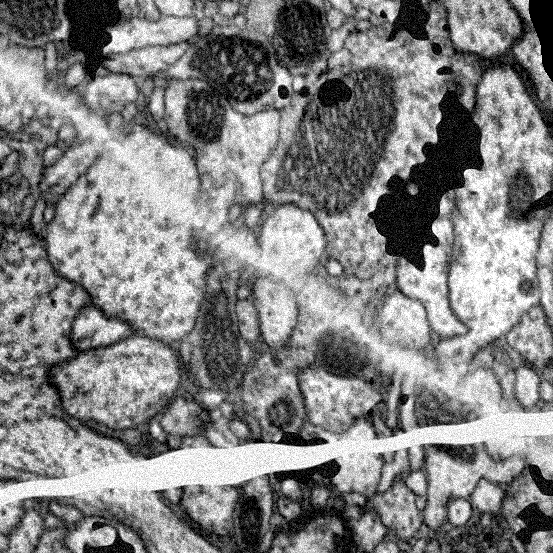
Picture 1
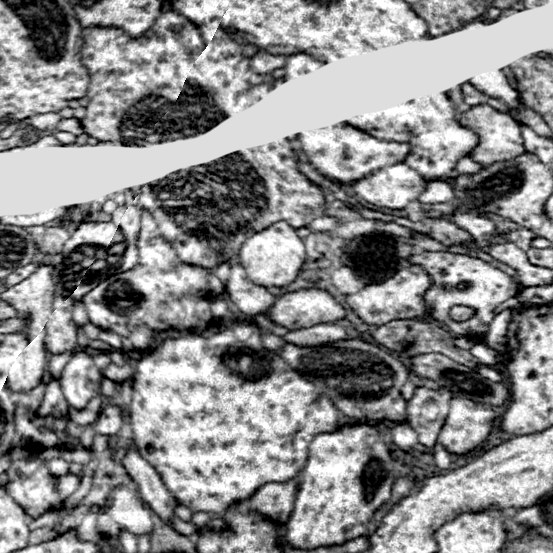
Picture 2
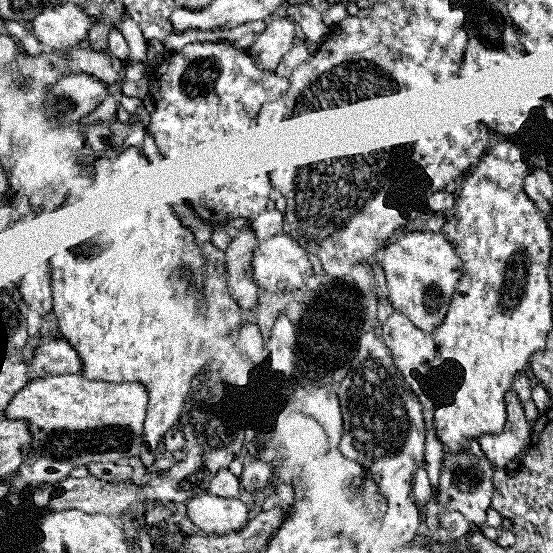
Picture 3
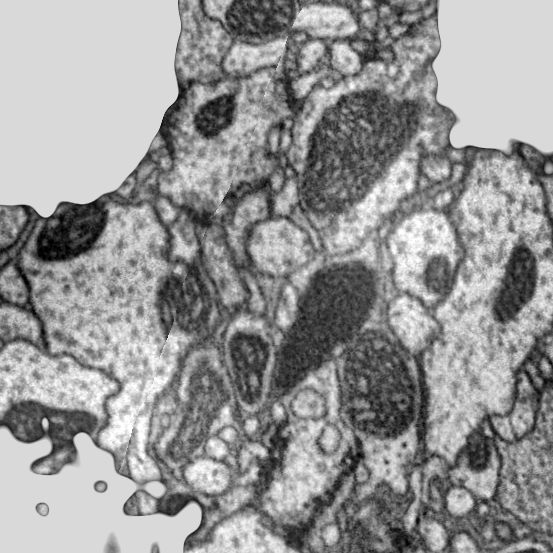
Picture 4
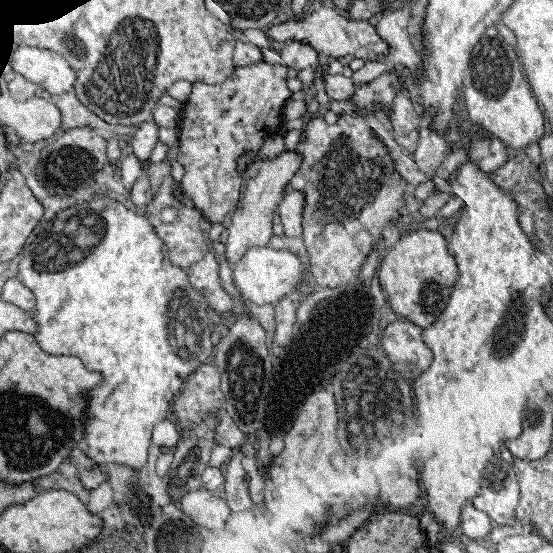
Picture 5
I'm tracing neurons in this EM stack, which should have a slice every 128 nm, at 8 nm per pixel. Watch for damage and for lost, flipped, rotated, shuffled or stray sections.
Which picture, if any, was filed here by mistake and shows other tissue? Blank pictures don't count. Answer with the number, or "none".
none

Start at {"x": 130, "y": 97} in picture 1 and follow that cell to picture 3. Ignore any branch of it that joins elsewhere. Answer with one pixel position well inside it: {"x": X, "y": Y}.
{"x": 74, "y": 96}

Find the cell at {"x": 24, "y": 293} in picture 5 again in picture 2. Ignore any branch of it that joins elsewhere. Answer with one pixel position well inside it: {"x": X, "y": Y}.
{"x": 150, "y": 483}

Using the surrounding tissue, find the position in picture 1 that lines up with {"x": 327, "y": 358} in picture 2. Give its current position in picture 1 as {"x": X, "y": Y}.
{"x": 222, "y": 324}

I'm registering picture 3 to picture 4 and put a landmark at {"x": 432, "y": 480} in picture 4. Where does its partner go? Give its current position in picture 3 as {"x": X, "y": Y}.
{"x": 430, "y": 511}

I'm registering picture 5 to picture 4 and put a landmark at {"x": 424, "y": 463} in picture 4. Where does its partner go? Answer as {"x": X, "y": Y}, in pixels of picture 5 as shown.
{"x": 435, "y": 480}

